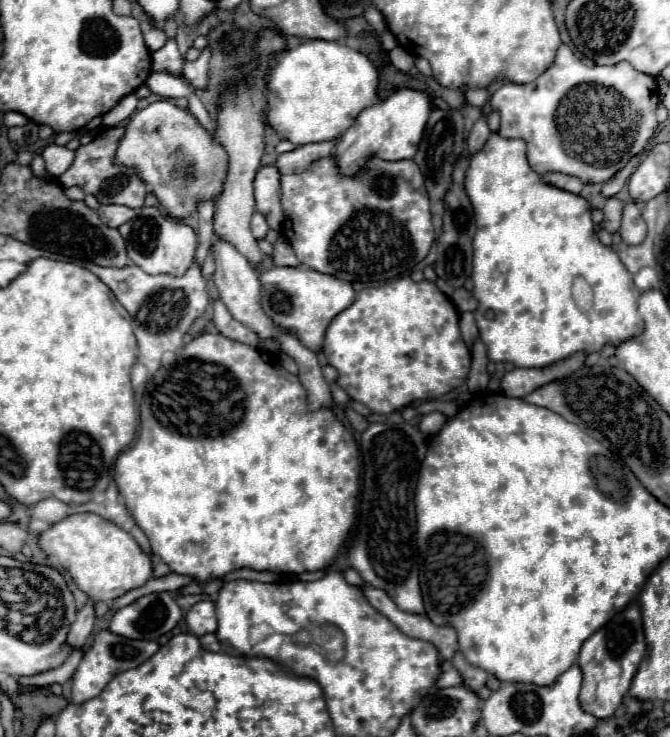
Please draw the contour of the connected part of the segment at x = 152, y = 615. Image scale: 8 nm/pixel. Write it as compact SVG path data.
M158 592L138 598L136 602L120 608L110 620L110 632L124 638L158 640L168 634L178 620L182 610L170 592Z

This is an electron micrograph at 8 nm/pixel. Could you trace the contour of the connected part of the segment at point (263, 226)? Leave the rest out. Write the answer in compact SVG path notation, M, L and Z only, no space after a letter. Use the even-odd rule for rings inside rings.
M254 212L254 216L252 216L252 234L254 234L254 238L262 240L268 230L270 230L270 226L264 220L264 216L260 212Z

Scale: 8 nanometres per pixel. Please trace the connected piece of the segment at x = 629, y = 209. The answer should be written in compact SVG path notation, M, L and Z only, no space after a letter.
M630 202L624 206L620 236L622 236L622 242L626 244L640 244L646 238L646 222L636 202Z

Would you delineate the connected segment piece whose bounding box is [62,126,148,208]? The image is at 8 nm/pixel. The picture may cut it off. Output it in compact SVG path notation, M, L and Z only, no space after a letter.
M116 126L116 128L106 128L98 134L96 140L92 140L86 146L80 146L76 150L76 158L72 162L72 166L62 174L62 186L78 186L84 190L84 194L92 194L96 196L96 200L100 204L122 204L128 208L140 208L144 204L144 196L146 196L146 184L136 176L134 170L124 168L124 166L116 166L112 164L112 156L116 152L116 144L122 138L124 128Z

